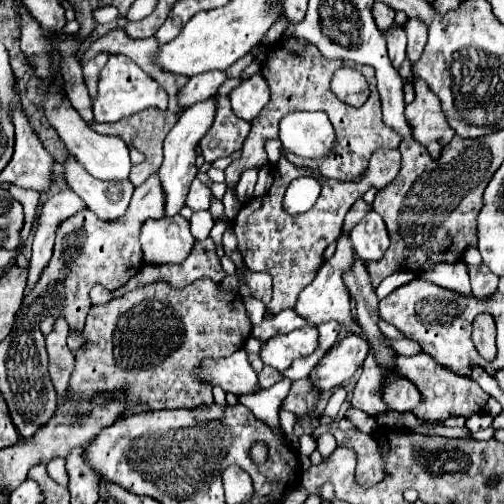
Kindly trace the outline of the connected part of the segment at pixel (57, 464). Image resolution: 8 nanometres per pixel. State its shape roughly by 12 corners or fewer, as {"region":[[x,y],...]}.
{"region":[[63,457],[47,463],[49,477],[67,485],[67,469]]}

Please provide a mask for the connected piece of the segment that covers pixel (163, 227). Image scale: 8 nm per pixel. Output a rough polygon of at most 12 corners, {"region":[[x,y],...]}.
{"region":[[181,215],[147,219],[145,263],[183,261],[195,237]]}

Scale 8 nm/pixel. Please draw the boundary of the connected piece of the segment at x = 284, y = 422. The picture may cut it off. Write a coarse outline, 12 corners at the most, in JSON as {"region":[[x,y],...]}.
{"region":[[280,409],[280,424],[285,435],[293,433],[298,416]]}

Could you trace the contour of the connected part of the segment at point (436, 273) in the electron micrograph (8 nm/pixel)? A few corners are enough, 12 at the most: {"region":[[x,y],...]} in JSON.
{"region":[[439,263],[423,277],[467,297],[471,283],[465,263]]}

